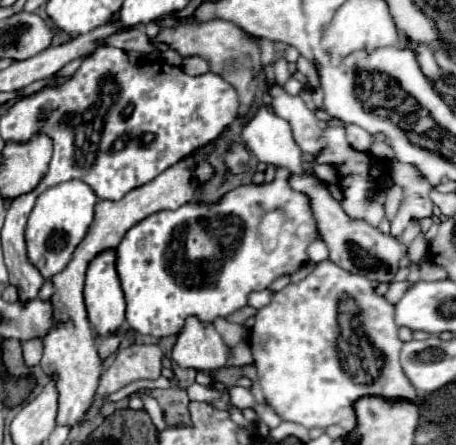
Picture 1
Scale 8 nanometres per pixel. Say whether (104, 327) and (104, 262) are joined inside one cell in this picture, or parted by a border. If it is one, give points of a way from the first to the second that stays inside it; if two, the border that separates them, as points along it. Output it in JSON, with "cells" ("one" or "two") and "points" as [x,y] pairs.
{"cells":"one","points":[[106,298],[95,275]]}

